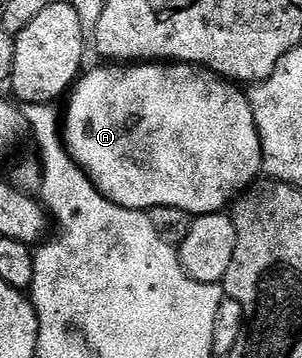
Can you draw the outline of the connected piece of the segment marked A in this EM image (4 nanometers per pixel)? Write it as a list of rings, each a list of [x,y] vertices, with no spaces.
[[[155,61],[144,64],[101,65],[96,68],[86,69],[72,87],[67,98],[69,111],[66,109],[63,114],[63,137],[65,145],[69,148],[69,155],[79,163],[82,170],[92,180],[94,186],[110,202],[114,202],[117,206],[122,206],[128,210],[148,212],[154,210],[157,206],[170,206],[171,208],[183,208],[183,212],[187,212],[190,216],[216,214],[224,211],[238,195],[248,190],[250,186],[258,181],[263,170],[261,141],[259,140],[253,109],[246,91],[240,85],[222,78],[221,75],[213,73],[212,70],[206,70],[203,66],[194,66],[192,64],[162,64],[160,61]]]

